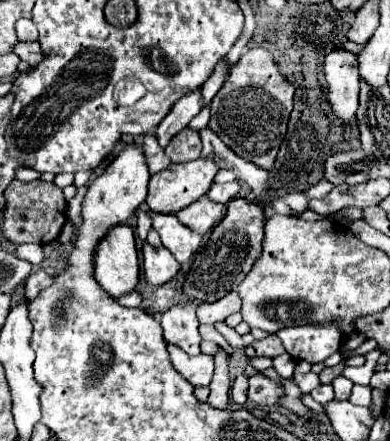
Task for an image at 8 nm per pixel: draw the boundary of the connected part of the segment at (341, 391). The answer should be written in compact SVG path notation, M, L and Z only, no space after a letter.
M336 377L332 381L332 387L334 387L334 399L336 401L346 401L350 397L350 391L352 391L352 381L346 379L346 377Z

